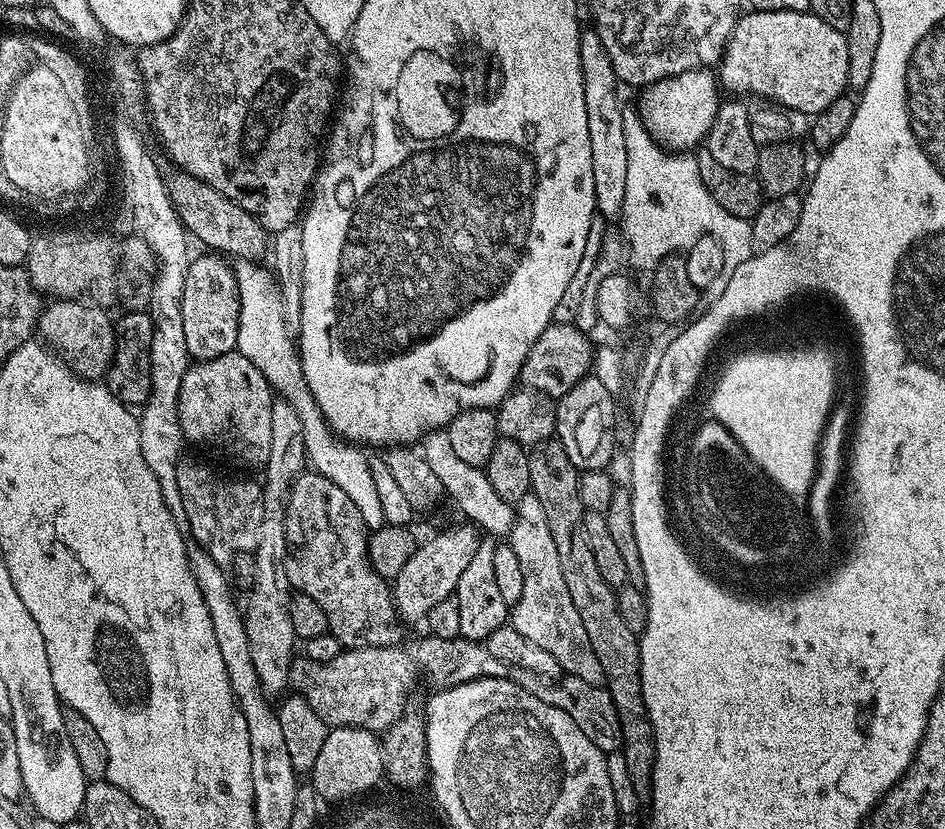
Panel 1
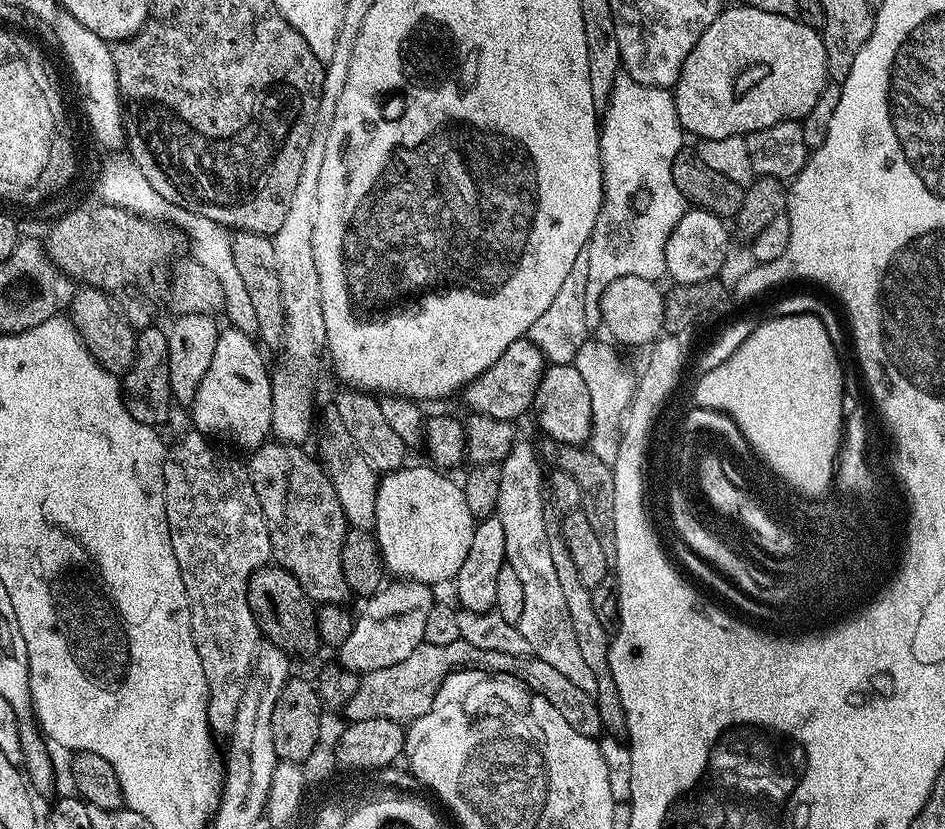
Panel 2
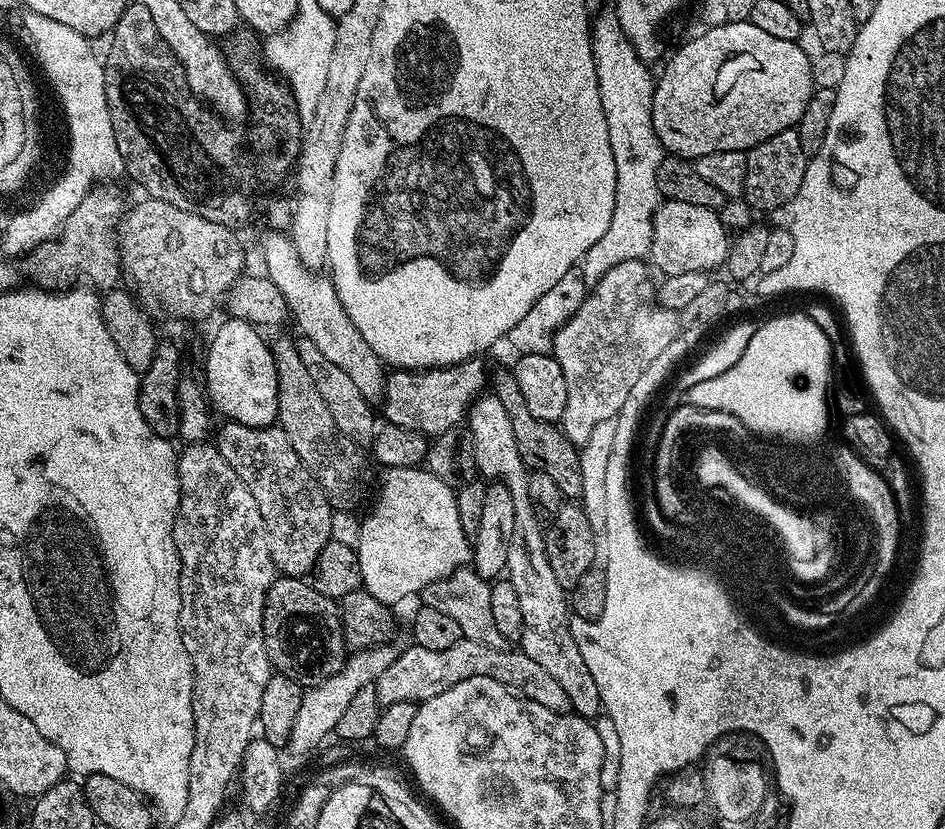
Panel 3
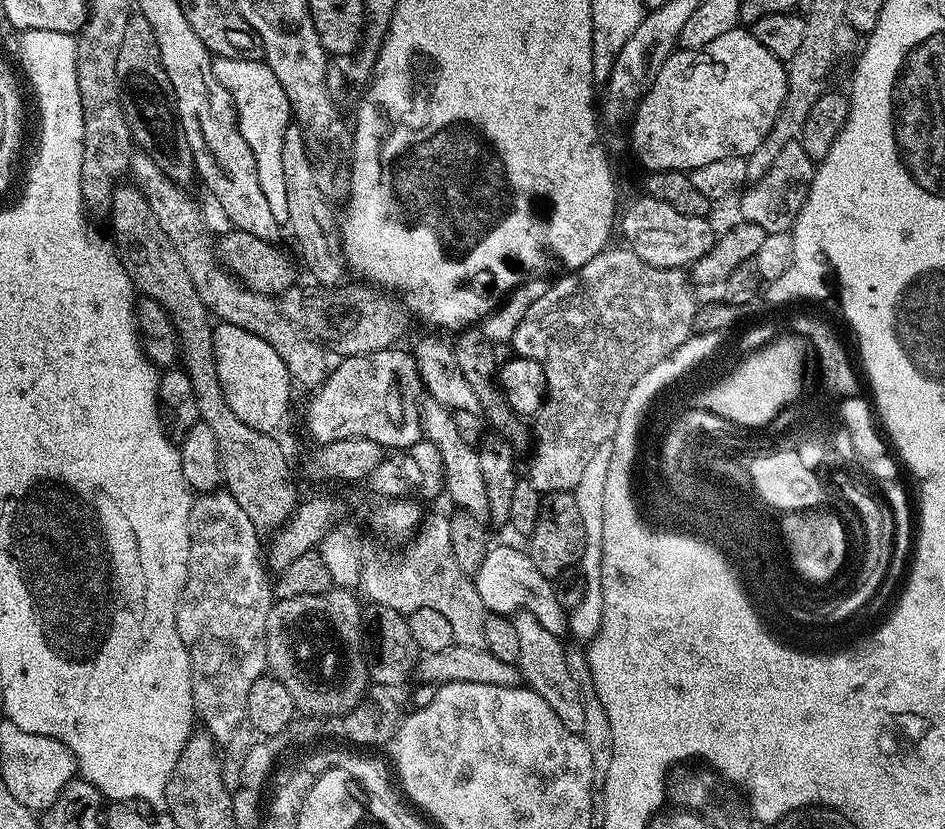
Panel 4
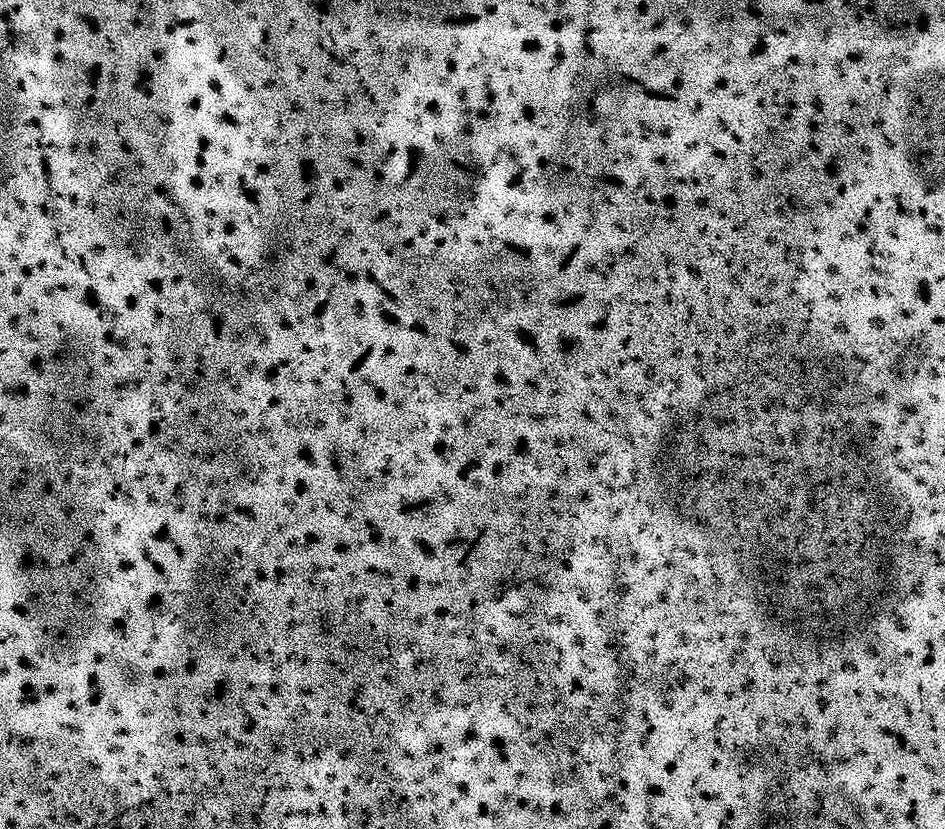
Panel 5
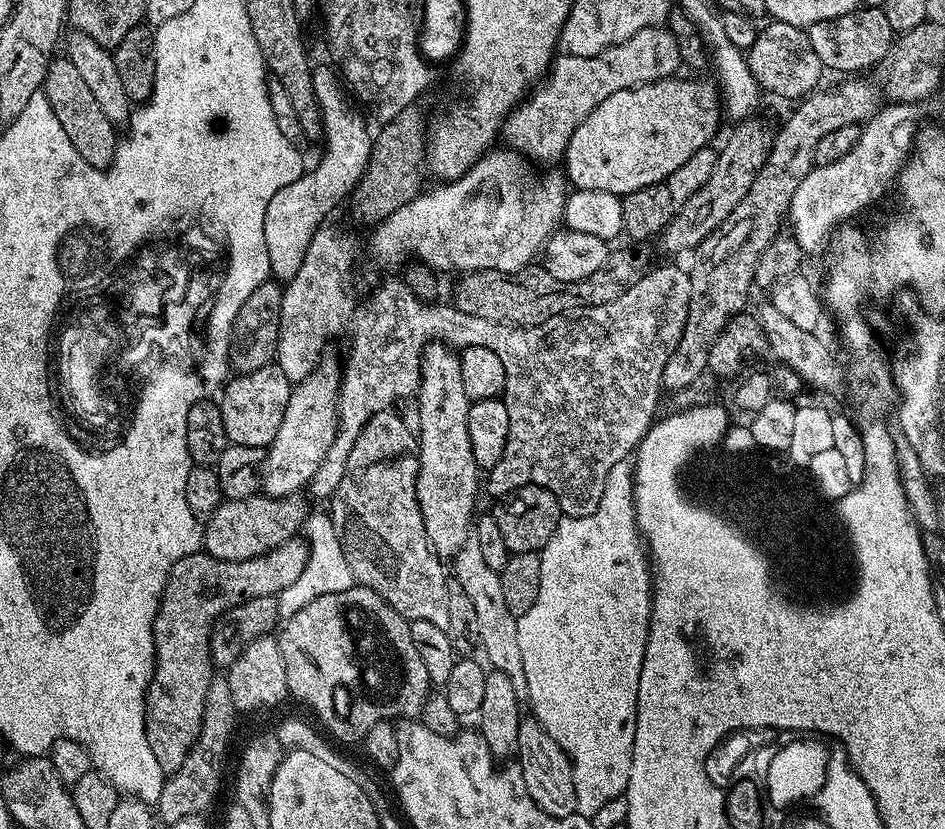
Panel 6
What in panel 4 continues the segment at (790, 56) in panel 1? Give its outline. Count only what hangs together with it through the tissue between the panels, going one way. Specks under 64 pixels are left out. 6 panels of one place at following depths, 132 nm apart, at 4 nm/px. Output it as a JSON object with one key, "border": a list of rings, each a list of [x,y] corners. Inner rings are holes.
{"border":[[[740,26],[731,28],[726,34],[721,34],[719,38],[714,38],[714,42],[710,42],[701,48],[676,50],[666,58],[665,64],[658,71],[658,76],[653,85],[636,105],[634,115],[630,120],[630,123],[632,123],[632,152],[636,155],[637,162],[648,172],[689,173],[698,166],[707,166],[709,162],[718,162],[722,158],[734,158],[735,156],[746,158],[751,152],[758,150],[762,146],[766,134],[770,134],[770,130],[780,113],[782,102],[786,98],[787,85],[788,70],[785,61],[778,59],[774,54],[770,54],[770,50],[766,50],[766,46],[762,46],[762,42],[758,42],[758,38],[754,38],[751,31]]]}

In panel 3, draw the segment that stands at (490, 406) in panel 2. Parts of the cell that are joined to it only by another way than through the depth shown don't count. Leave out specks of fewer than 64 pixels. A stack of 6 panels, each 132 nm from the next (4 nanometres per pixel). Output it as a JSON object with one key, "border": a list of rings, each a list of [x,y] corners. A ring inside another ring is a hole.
{"border":[[[473,358],[454,364],[451,368],[393,371],[384,386],[383,419],[389,424],[423,432],[429,438],[441,436],[446,430],[456,428],[459,420],[461,423],[465,419],[472,401],[489,387],[490,372],[489,369],[484,369],[482,361],[483,359]]]}

